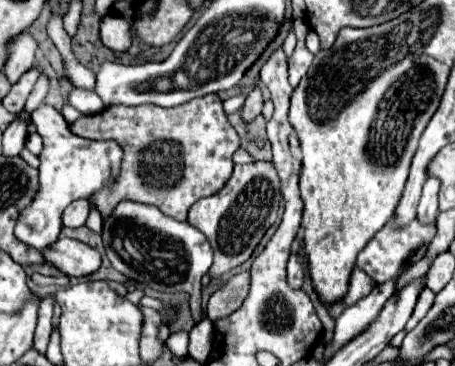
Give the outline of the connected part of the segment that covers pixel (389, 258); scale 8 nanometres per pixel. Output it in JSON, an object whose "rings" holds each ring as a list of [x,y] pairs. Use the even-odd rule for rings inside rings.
{"rings":[[[392,220],[368,242],[368,246],[358,254],[356,266],[364,270],[374,282],[386,282],[392,278],[406,256],[422,242],[434,236],[436,226],[420,226],[420,222],[410,222],[404,230],[392,230]]]}

